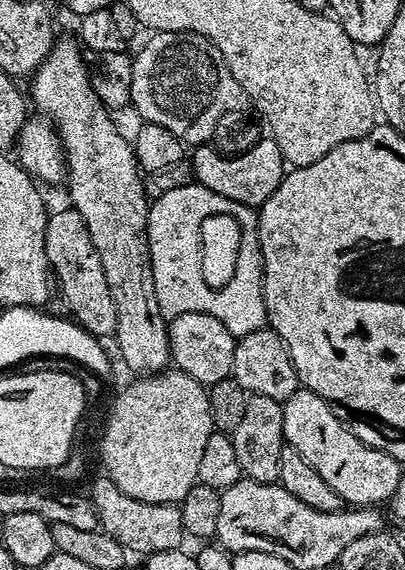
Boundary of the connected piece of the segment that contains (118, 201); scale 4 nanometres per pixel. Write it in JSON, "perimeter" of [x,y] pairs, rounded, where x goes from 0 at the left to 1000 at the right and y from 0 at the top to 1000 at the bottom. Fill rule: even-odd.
{"perimeter":[[[168,65],[153,67],[151,72],[146,67],[109,109],[79,130],[74,177],[136,219],[138,232],[148,237],[148,251],[158,256],[163,326],[168,325],[168,346],[178,351],[170,354],[175,365],[188,367],[193,377],[202,377],[202,384],[212,384],[212,405],[222,405],[222,419],[232,419],[232,440],[242,440],[242,454],[252,454],[252,475],[262,475],[262,496],[272,502],[272,525],[281,525],[281,546],[291,546],[284,589],[301,612],[301,625],[328,656],[373,658],[417,646],[420,614],[415,563],[390,539],[390,511],[380,504],[380,475],[370,461],[370,347],[356,339],[356,312],[346,291],[336,288],[336,267],[326,263],[326,247],[296,235],[294,223],[277,214],[279,200],[267,186],[254,184],[242,174],[227,140],[217,137],[220,109],[207,107],[210,95],[200,81],[180,67],[178,72]]]}

